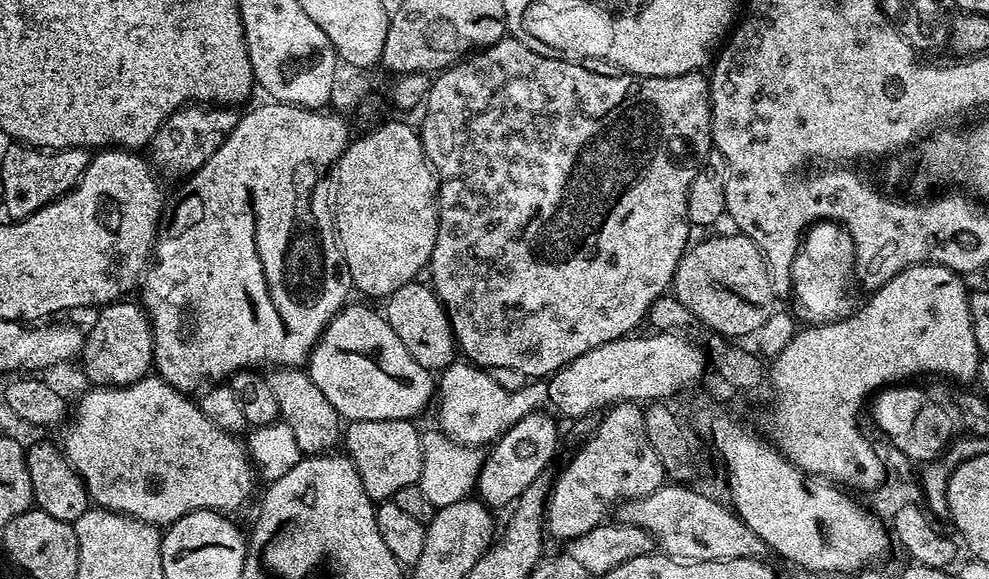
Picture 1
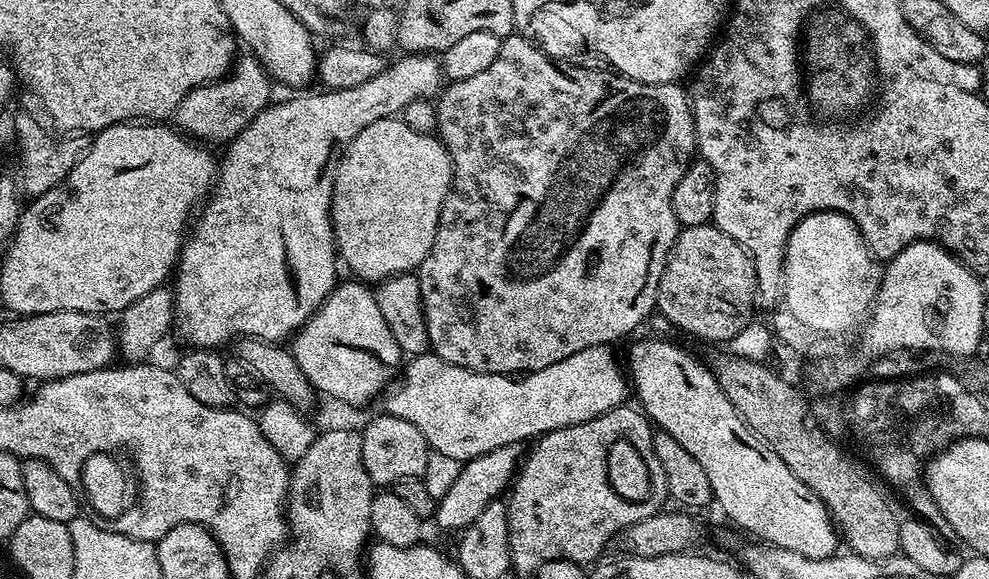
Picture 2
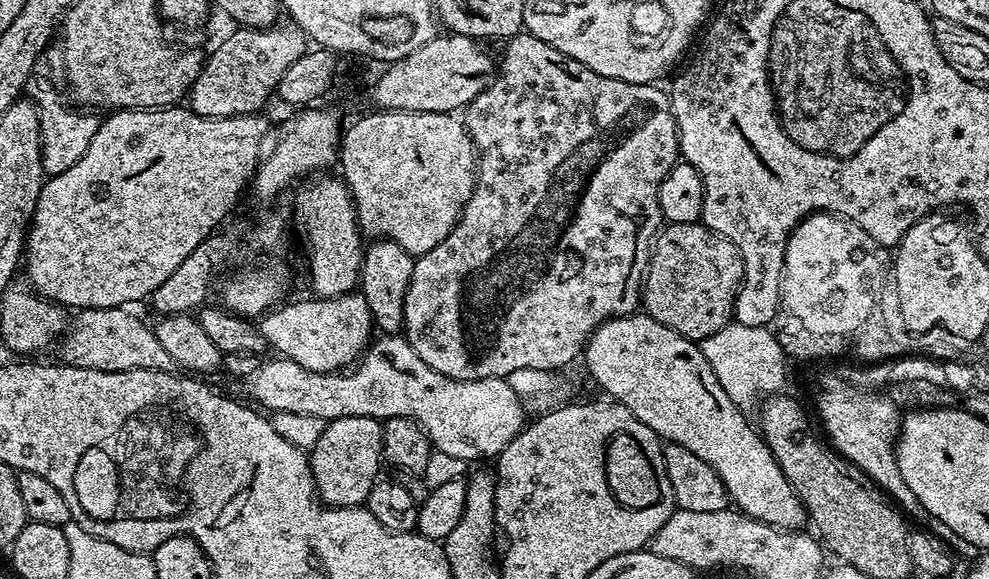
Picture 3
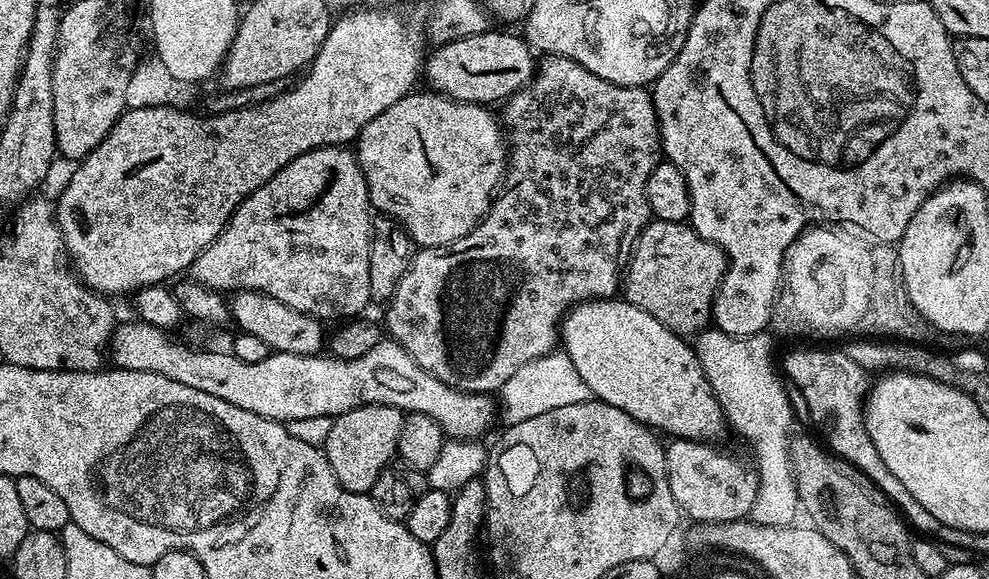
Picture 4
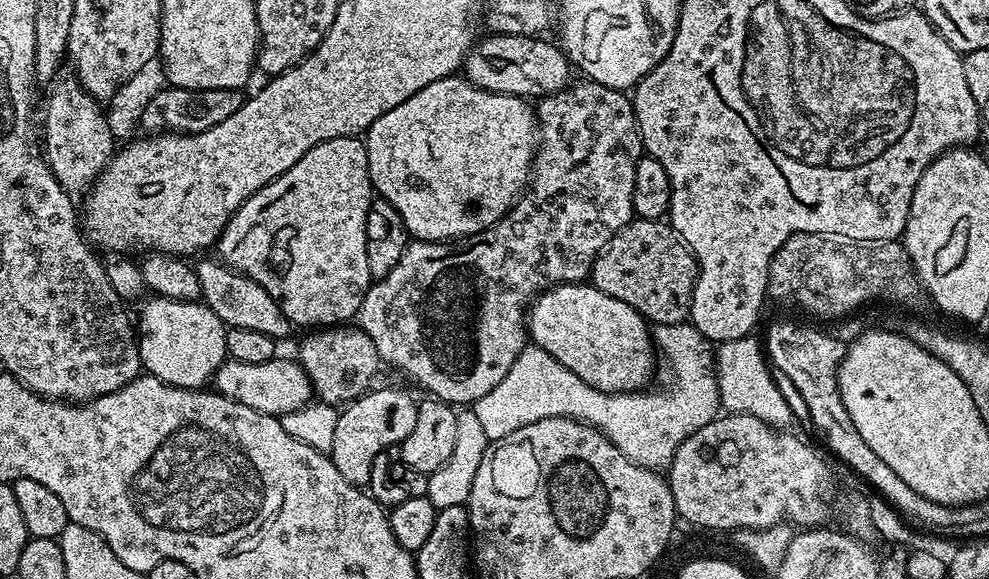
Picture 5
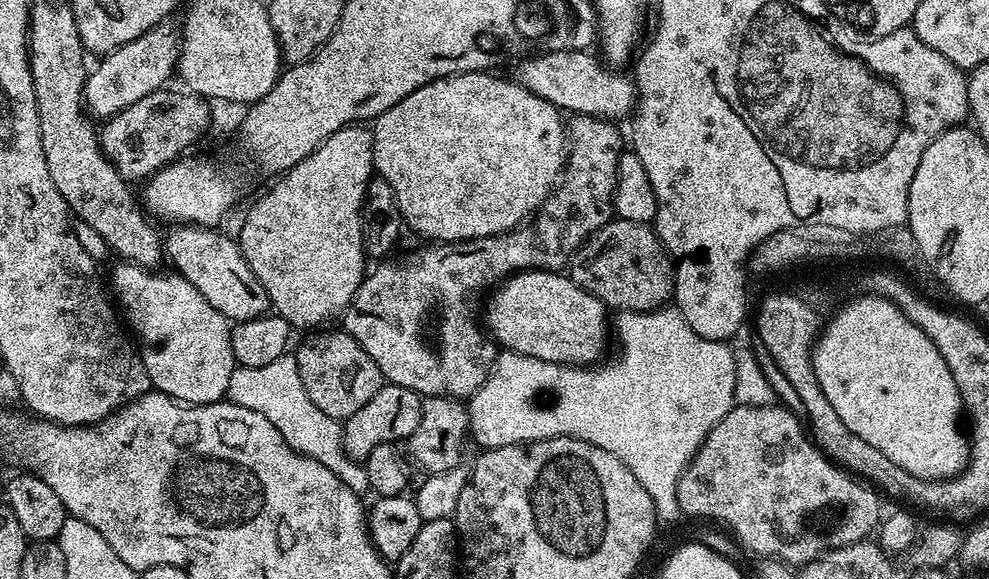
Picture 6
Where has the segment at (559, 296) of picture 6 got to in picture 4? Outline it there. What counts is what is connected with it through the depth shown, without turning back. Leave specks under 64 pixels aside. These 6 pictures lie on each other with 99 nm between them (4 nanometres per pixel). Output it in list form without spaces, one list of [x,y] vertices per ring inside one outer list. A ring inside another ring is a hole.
[[[605,298],[575,304],[561,319],[559,343],[574,370],[578,370],[582,382],[586,382],[589,393],[610,406],[618,406],[618,410],[630,414],[640,424],[661,433],[669,432],[669,437],[681,440],[712,442],[715,436],[726,432],[724,412],[710,382],[706,382],[706,374],[698,362],[695,347],[685,337],[662,326],[654,314],[646,314],[646,310],[634,306],[629,300]]]

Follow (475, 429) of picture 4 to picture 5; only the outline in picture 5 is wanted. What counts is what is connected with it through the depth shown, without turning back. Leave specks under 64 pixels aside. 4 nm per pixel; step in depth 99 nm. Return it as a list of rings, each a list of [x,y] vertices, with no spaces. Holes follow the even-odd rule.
[[[229,358],[216,371],[214,388],[226,398],[242,406],[250,406],[250,410],[258,410],[262,414],[277,418],[303,408],[314,396],[310,378],[304,373],[302,365],[295,359],[283,358],[258,362],[254,366],[250,362],[238,362]]]

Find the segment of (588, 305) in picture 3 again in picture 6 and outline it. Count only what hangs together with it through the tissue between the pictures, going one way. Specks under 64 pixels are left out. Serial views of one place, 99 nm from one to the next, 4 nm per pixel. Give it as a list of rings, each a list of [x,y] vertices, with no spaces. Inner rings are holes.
[[[573,115],[567,121],[566,167],[552,195],[535,213],[531,221],[532,228],[521,226],[497,236],[436,242],[424,246],[428,248],[421,252],[410,253],[397,264],[384,264],[365,275],[354,298],[342,313],[342,328],[374,360],[387,383],[414,390],[421,398],[468,398],[479,390],[496,360],[498,348],[478,323],[482,300],[476,295],[495,289],[516,272],[531,272],[534,268],[540,268],[543,272],[563,269],[571,261],[572,255],[588,241],[589,236],[613,219],[612,199],[616,189],[618,162],[626,148],[625,137],[623,140],[616,128],[619,127],[613,121],[604,120],[601,116]]]

